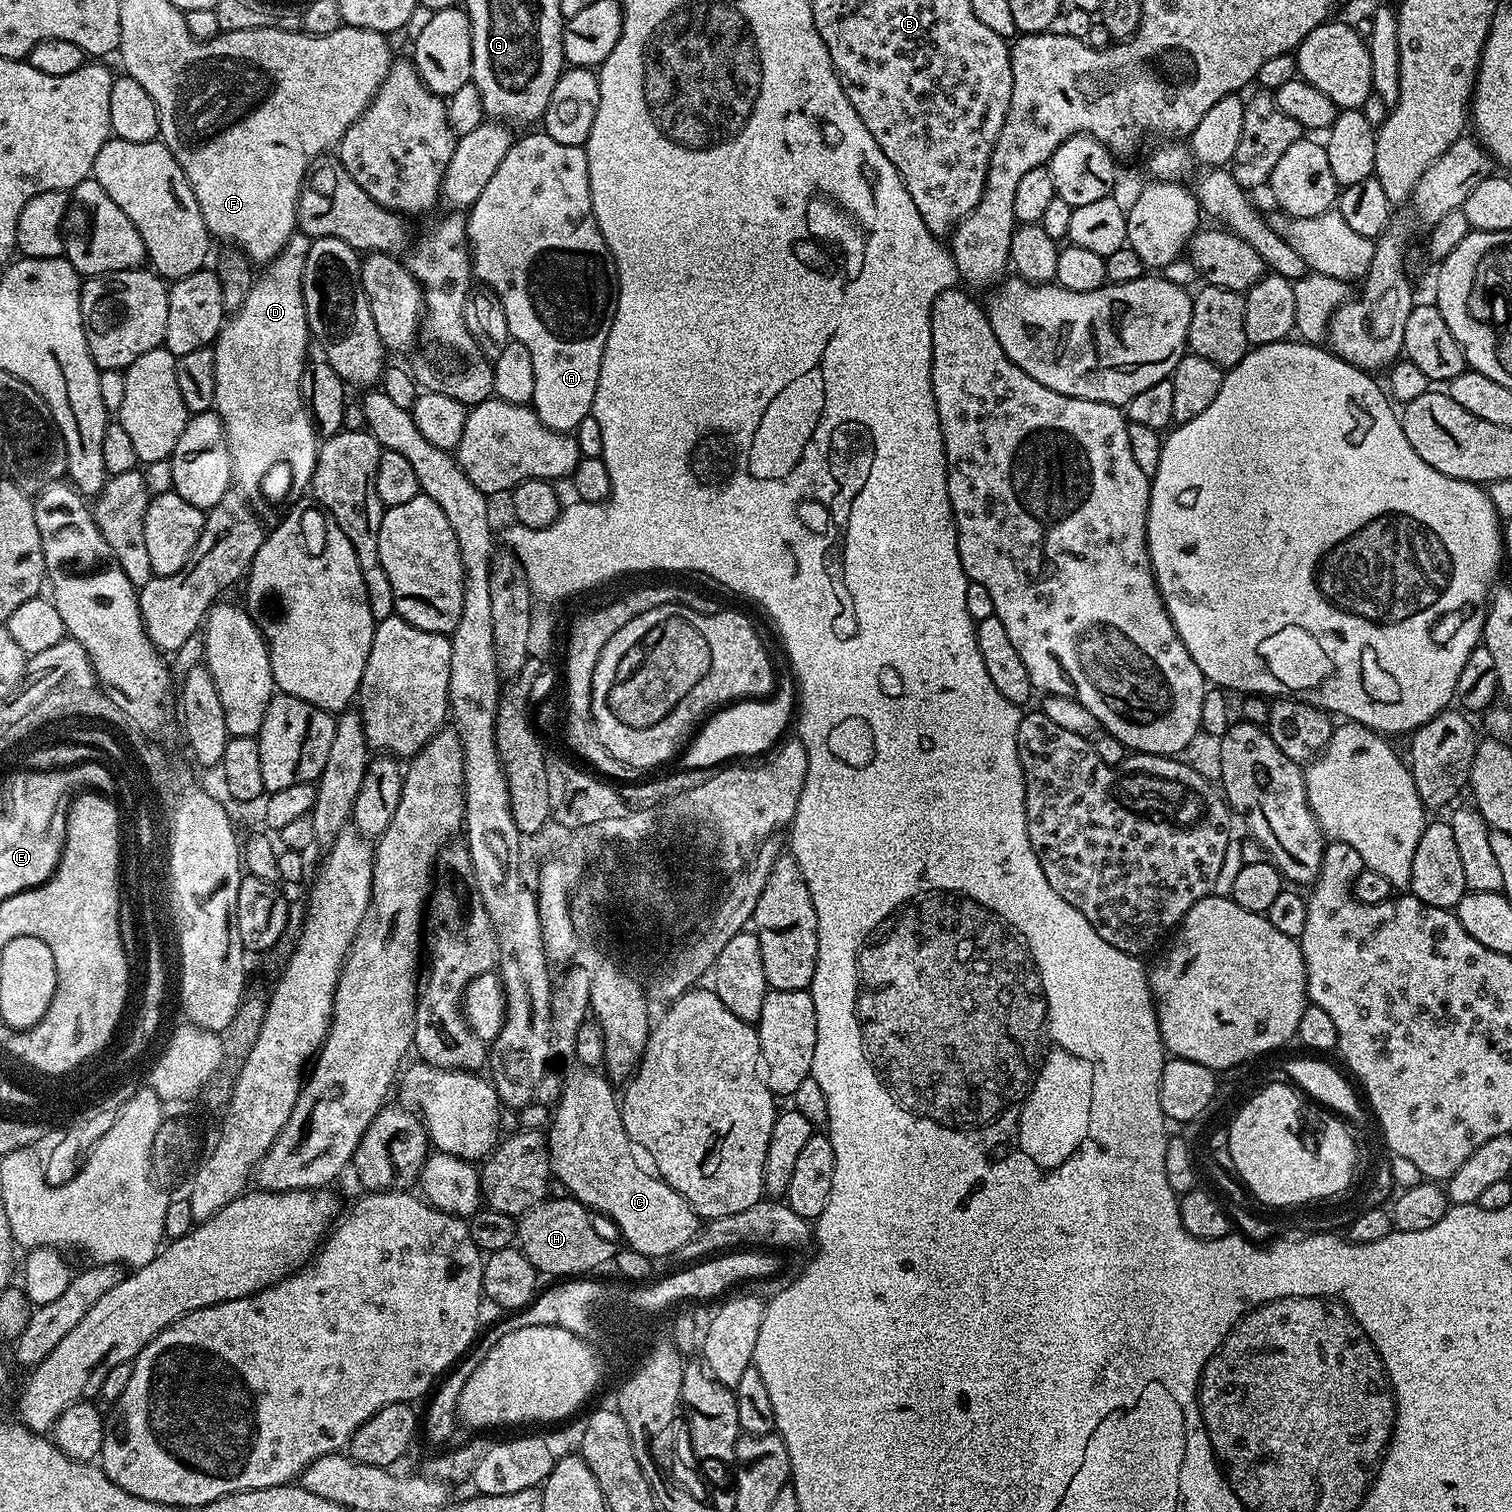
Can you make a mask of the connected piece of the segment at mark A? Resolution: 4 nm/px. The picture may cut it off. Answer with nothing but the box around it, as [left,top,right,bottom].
[467,130,620,433]

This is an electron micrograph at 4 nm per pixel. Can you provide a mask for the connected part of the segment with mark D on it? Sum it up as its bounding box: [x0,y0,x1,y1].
[212,230,318,498]

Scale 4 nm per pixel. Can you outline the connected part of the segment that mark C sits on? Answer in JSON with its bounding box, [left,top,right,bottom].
[546,1066,702,1256]

